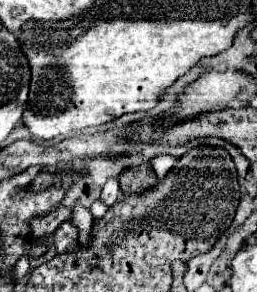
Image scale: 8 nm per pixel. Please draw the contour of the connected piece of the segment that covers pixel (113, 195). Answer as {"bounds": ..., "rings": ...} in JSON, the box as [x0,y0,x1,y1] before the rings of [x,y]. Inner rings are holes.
{"bounds":[102,178,120,206],"rings":[[[108,178],[108,182],[104,184],[104,188],[102,188],[102,202],[106,204],[106,206],[112,206],[116,200],[118,200],[118,196],[120,196],[120,184],[118,184],[118,178]]]}

